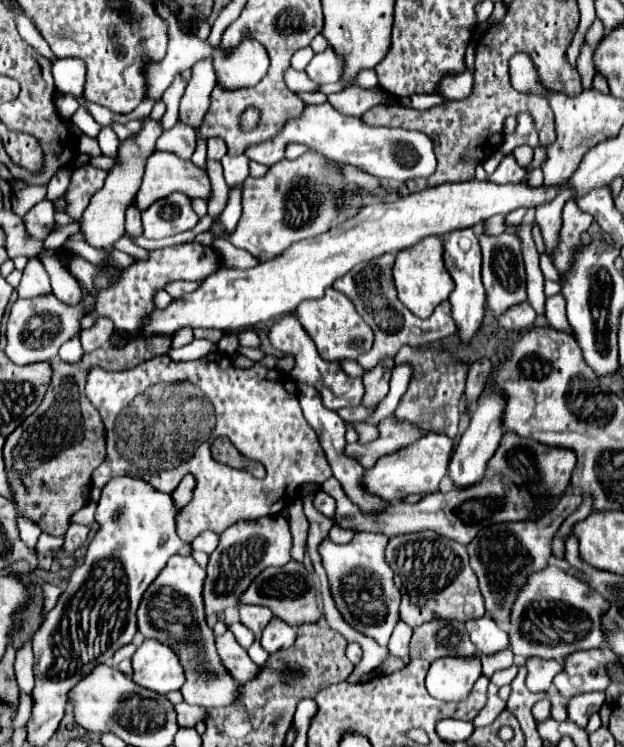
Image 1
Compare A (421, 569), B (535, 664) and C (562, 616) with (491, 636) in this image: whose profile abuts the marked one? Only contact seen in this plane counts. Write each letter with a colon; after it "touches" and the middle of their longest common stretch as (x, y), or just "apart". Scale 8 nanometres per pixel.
A: touches (475, 617)
B: apart
C: touches (508, 637)

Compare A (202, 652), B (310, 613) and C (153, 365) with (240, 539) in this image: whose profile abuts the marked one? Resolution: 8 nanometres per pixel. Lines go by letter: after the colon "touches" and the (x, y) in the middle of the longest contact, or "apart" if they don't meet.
A: touches (202, 596)
B: touches (260, 573)
C: touches (247, 519)

